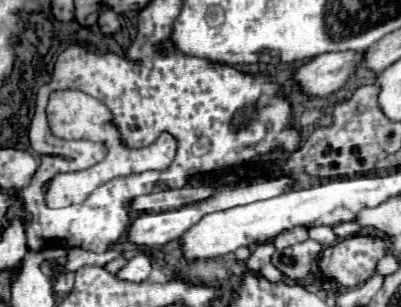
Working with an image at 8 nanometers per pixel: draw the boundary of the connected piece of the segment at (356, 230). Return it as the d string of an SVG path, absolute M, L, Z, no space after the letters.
M342 223L338 227L334 227L334 233L340 237L340 239L348 239L348 237L354 237L354 235L360 235L362 227L358 223Z

